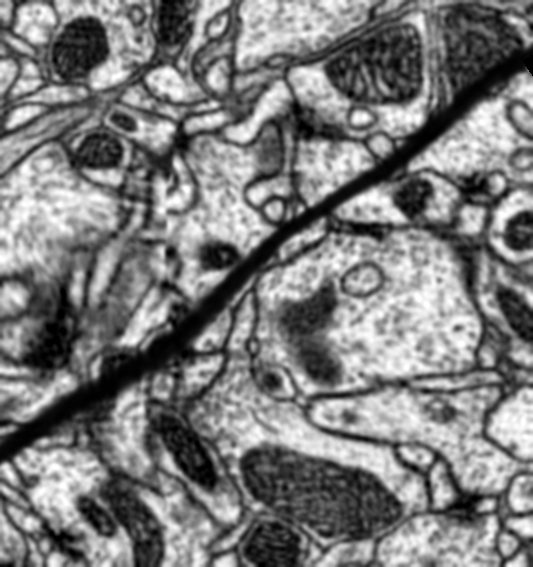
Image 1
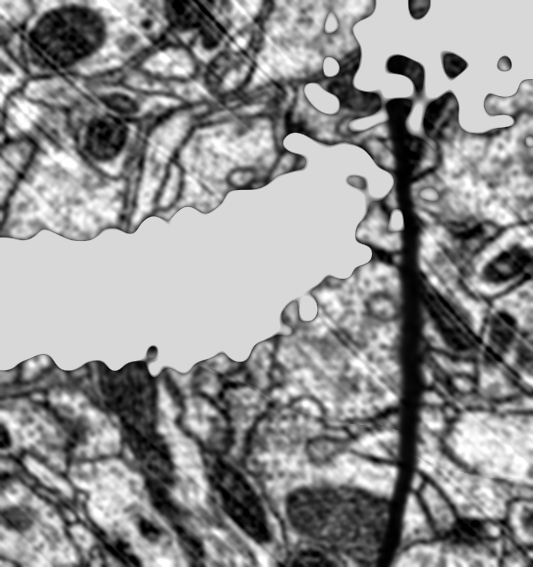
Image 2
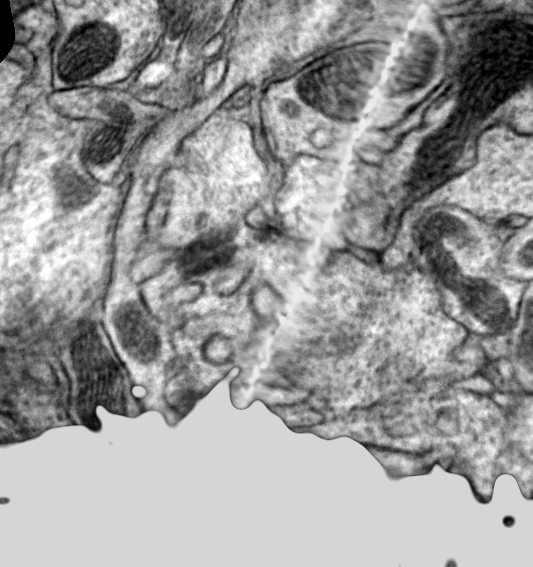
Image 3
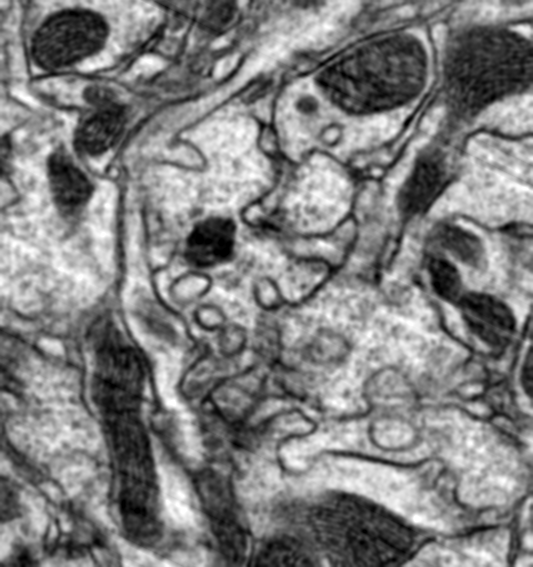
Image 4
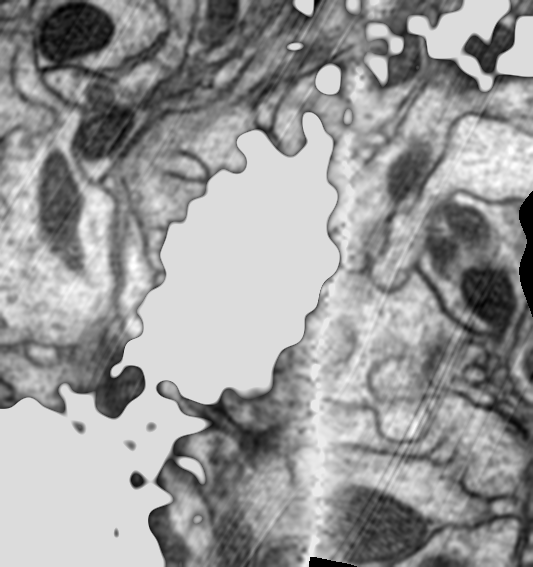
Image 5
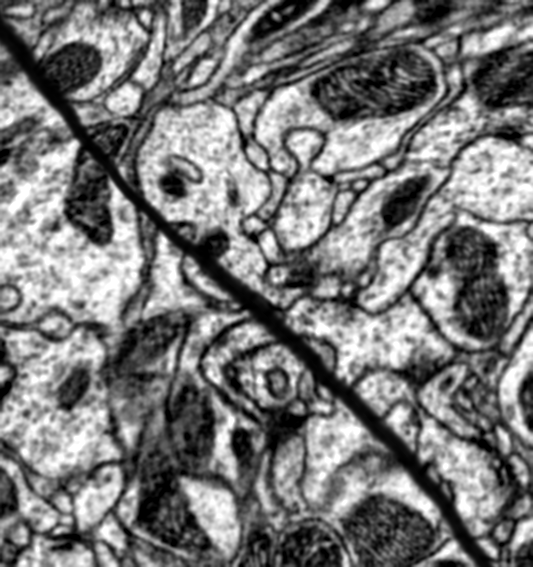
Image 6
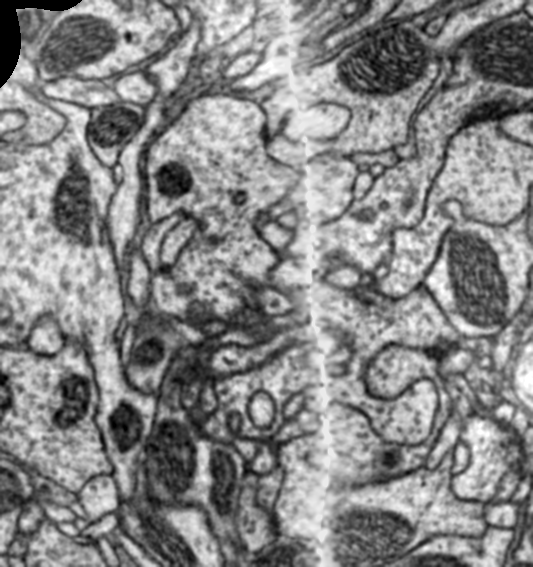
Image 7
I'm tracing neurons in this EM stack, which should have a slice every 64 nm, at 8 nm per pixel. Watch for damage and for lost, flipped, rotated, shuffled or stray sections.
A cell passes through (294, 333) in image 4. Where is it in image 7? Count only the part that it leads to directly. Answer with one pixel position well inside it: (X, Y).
(374, 322)

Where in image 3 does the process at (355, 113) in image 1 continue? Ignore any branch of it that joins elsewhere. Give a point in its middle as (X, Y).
(320, 139)

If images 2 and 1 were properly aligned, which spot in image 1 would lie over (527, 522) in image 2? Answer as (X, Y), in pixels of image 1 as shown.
(527, 493)

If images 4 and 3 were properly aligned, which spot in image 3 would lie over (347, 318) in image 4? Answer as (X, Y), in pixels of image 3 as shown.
(356, 306)

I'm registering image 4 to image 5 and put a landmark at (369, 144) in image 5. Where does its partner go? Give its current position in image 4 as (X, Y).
(378, 165)

